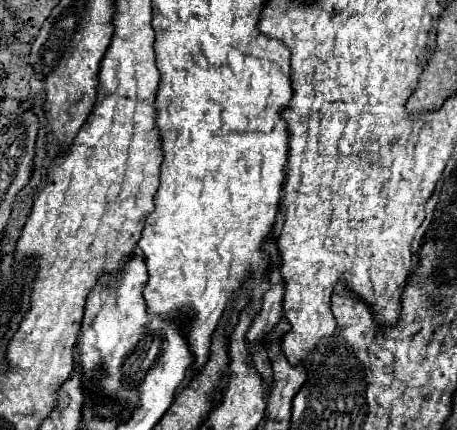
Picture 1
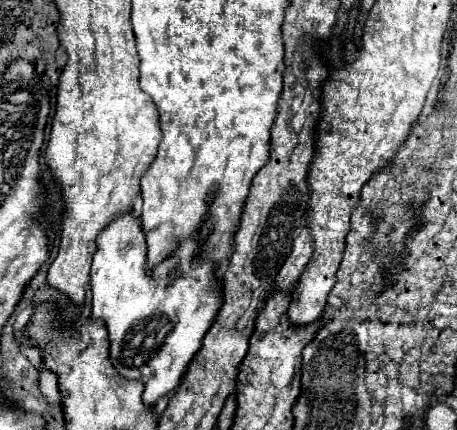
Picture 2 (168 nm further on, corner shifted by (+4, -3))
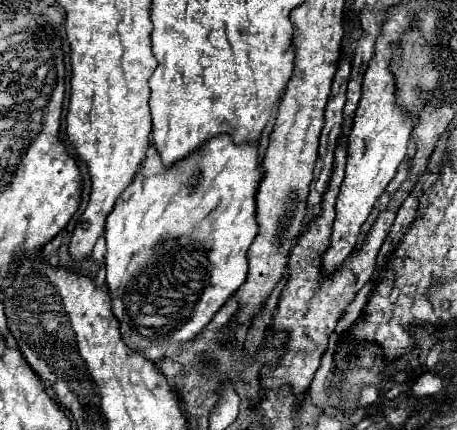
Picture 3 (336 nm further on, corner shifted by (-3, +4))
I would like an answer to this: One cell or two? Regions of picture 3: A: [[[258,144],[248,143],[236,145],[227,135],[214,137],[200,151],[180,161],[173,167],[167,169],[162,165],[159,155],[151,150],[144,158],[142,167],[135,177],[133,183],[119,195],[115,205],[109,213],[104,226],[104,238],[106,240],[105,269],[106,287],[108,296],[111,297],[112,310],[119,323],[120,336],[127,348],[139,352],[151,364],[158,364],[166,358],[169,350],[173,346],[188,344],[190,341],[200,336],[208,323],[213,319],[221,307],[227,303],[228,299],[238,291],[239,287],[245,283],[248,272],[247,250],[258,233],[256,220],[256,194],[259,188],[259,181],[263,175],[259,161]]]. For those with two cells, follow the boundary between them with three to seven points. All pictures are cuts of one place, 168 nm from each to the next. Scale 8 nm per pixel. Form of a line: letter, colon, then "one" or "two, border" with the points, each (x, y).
A: one

